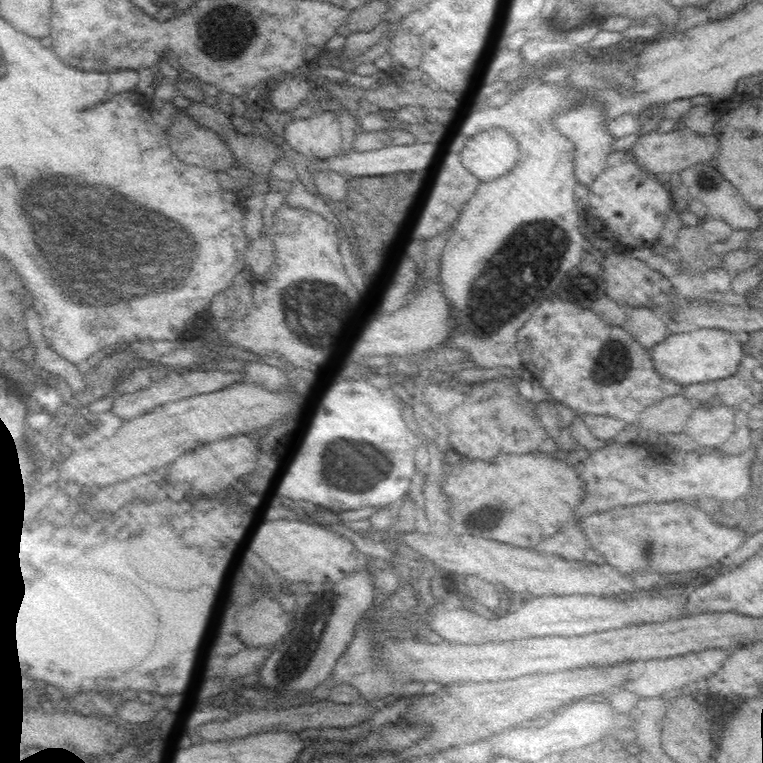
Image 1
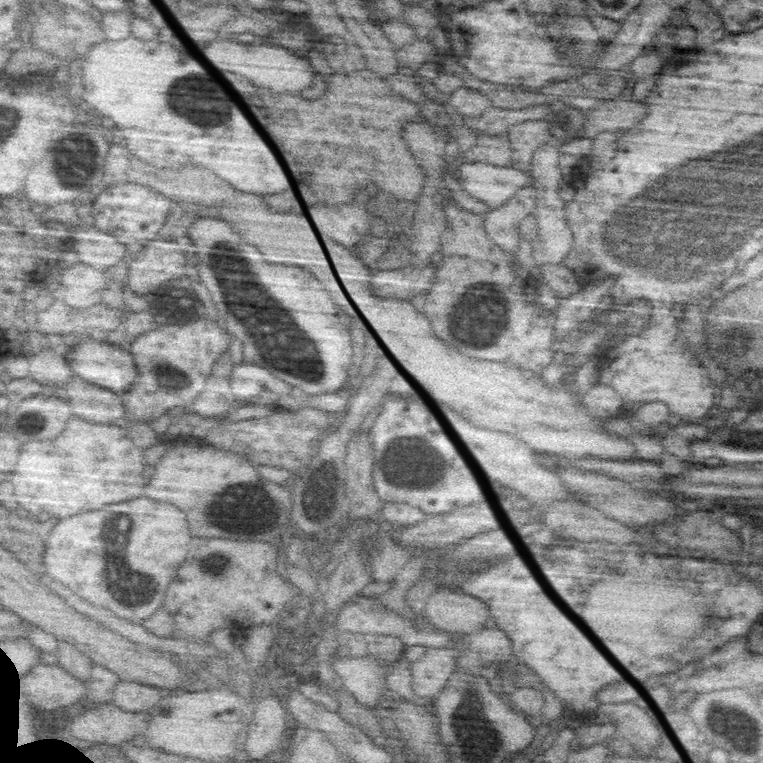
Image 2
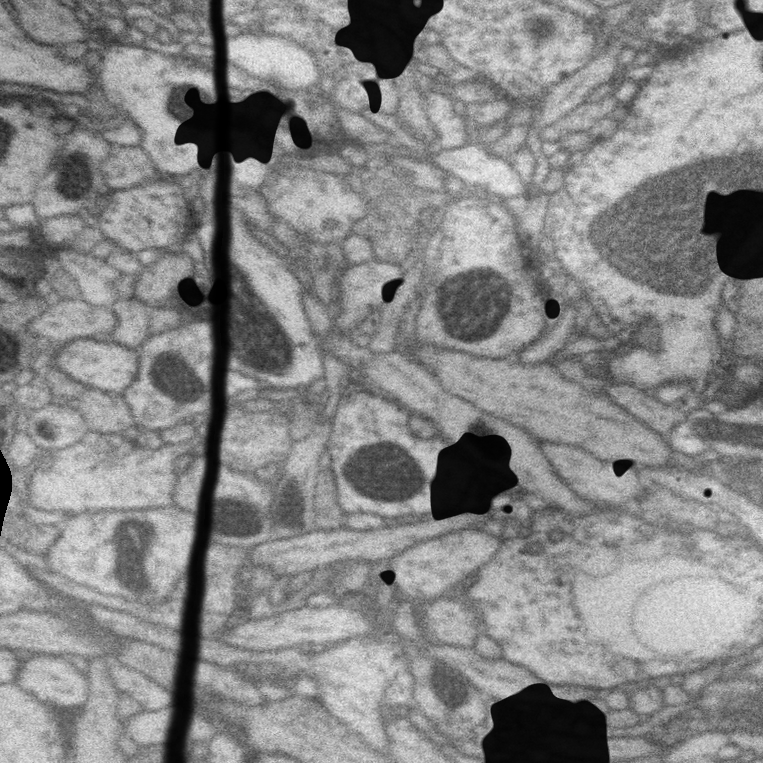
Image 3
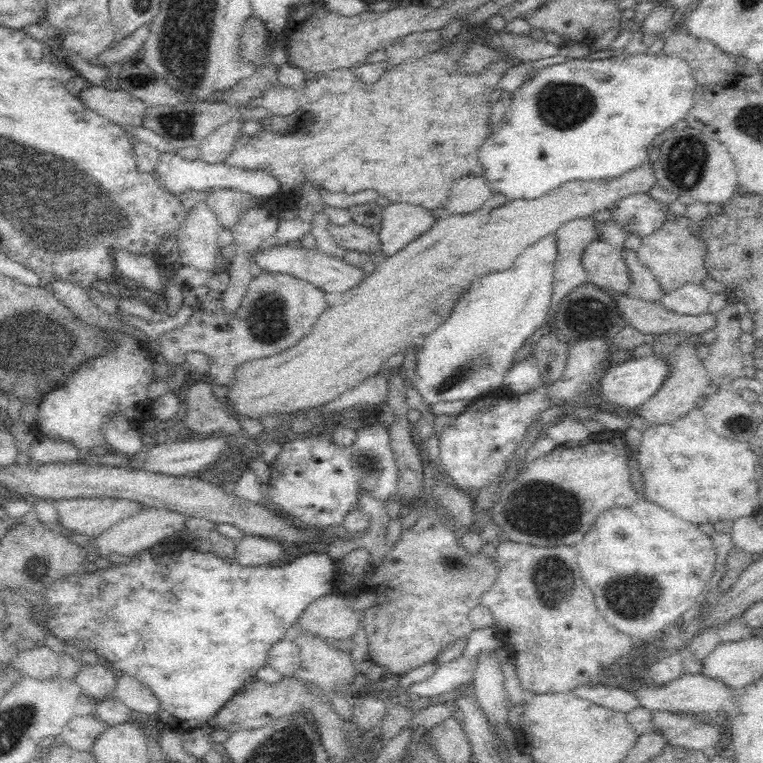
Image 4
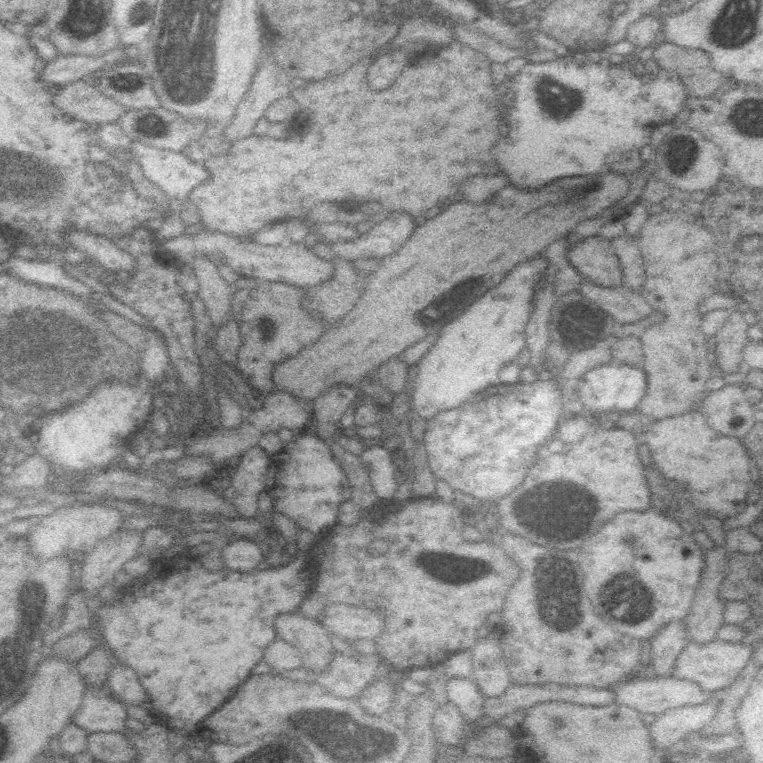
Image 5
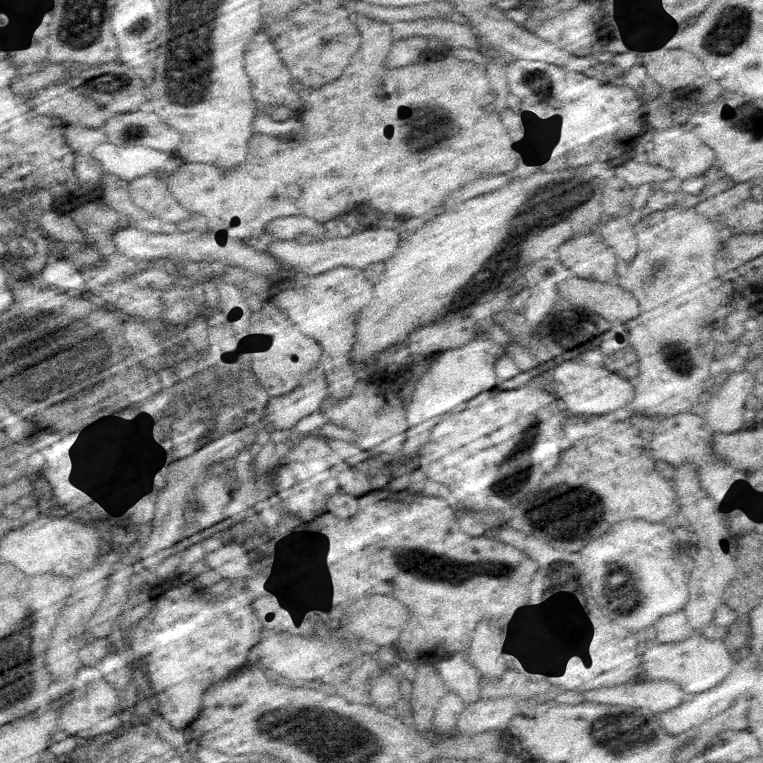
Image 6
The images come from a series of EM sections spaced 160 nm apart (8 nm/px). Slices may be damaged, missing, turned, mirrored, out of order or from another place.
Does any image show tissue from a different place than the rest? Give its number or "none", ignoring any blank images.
none

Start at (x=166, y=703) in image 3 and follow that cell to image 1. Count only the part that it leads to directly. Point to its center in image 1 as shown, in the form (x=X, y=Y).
(x=660, y=677)

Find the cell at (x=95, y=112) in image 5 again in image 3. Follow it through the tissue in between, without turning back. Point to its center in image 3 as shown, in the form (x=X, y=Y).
(x=580, y=120)

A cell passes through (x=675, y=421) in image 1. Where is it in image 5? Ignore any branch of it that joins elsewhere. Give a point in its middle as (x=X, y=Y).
(x=679, y=256)

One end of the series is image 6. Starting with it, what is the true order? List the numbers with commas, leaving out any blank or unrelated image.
6, 5, 4, 2, 3, 1

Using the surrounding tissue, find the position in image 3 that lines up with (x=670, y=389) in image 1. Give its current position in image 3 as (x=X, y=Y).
(x=103, y=394)

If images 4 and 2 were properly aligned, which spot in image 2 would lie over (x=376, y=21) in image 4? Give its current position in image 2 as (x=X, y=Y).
(x=375, y=28)

